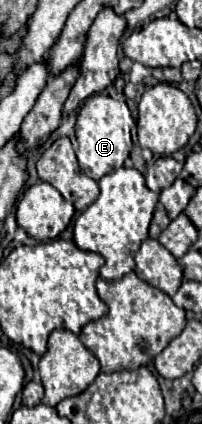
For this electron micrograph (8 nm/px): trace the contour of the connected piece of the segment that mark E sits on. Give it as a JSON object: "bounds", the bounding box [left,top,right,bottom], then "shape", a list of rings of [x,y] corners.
{"bounds":[76,94,134,180],"shape":[[[102,94],[90,96],[82,104],[78,112],[78,120],[76,120],[76,140],[80,144],[78,162],[80,162],[82,171],[92,176],[94,180],[100,180],[102,176],[120,168],[132,148],[132,138],[130,138],[132,126],[134,126],[134,118],[126,102],[120,102],[110,96],[102,96]]]}

